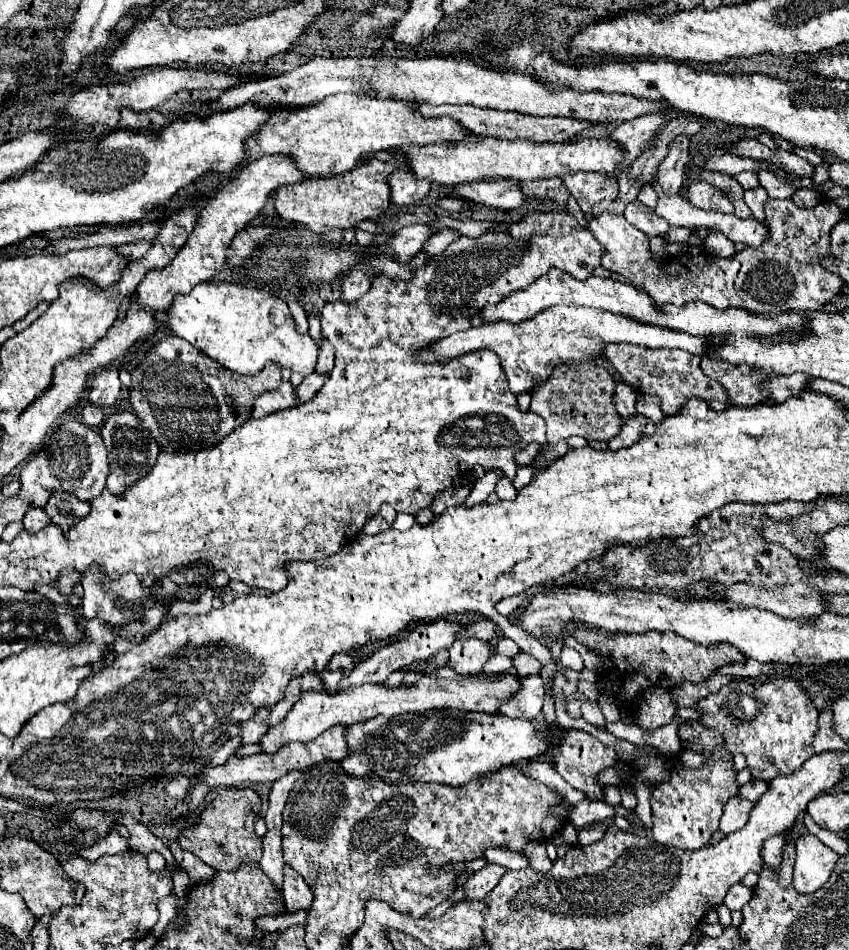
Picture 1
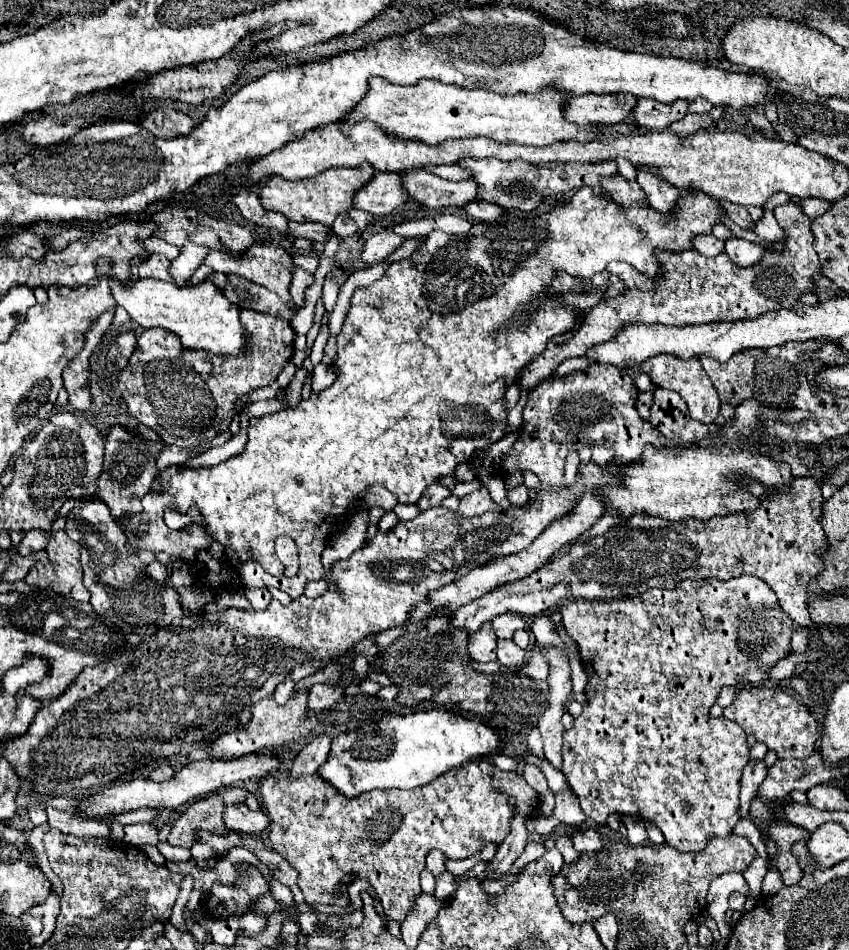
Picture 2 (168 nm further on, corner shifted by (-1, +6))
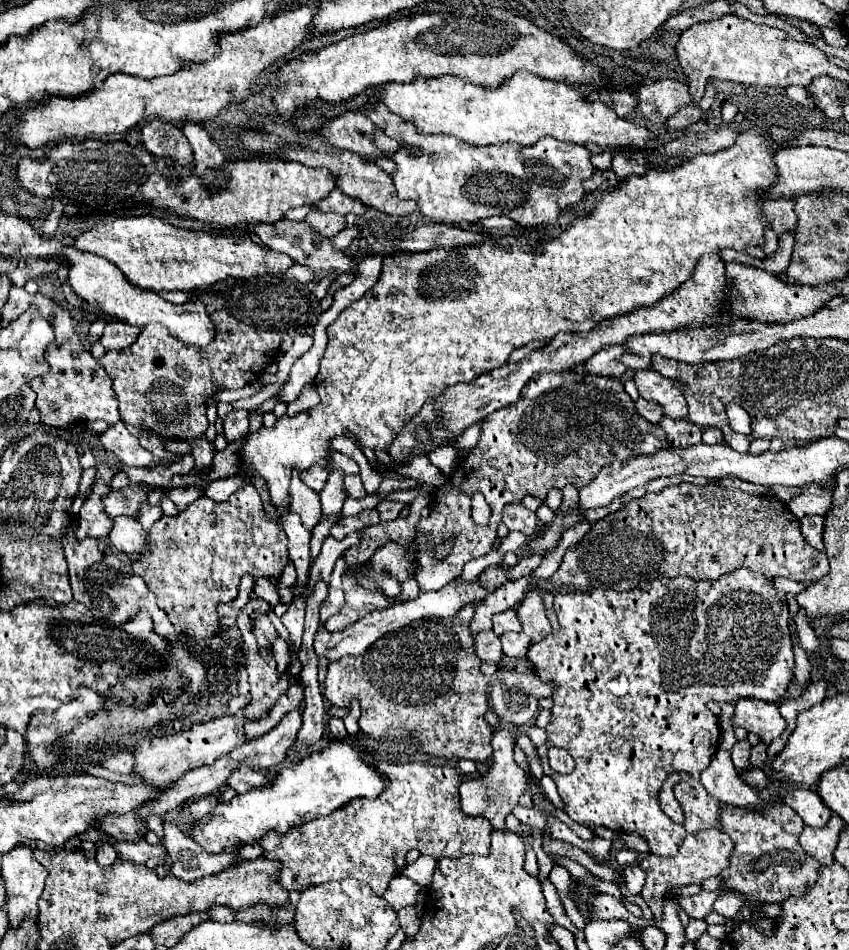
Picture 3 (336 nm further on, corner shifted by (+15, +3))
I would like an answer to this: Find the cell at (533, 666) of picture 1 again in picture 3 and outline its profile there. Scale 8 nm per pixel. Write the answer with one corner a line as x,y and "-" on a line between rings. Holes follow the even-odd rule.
484,630
474,636
474,650
482,662
500,662
502,658
500,638
496,638
492,630

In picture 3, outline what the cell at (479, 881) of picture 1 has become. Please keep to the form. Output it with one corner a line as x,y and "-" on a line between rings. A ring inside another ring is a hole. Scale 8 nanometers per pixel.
498,728
492,734
494,756
492,756
492,766
490,766
488,774
484,774
480,778
464,778
460,784
460,804
462,804
464,814
478,814
478,816
486,818
496,830
504,828
506,814
512,812
512,808
516,806
520,794
526,790
526,784
528,784
524,770
512,758
514,744
516,744
516,740
514,740
512,732
508,728

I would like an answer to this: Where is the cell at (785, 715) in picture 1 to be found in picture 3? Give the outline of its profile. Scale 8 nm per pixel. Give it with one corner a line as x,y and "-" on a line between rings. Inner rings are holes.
738,698
734,710
734,726
744,726
748,732
758,734
760,740
766,744
778,738
786,728
778,706
772,702
756,698

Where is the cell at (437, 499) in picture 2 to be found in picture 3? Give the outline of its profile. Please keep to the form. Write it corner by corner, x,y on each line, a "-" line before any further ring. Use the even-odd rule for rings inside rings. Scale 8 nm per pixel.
382,500
378,504
378,514
380,514
380,520
388,522
388,520
396,520
400,516
400,510
404,508
402,502
392,502
392,500

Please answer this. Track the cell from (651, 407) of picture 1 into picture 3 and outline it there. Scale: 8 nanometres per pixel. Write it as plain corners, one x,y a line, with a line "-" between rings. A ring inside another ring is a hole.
663,417
660,426
665,430
673,447
688,448
702,442
702,428
692,424
690,420
672,420

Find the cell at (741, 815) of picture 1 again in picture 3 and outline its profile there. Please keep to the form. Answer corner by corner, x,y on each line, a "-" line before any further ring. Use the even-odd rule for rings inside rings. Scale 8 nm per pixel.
738,740
732,748
732,762
736,766
738,772
742,772
746,766
748,766
748,760
750,760
750,742
748,740

